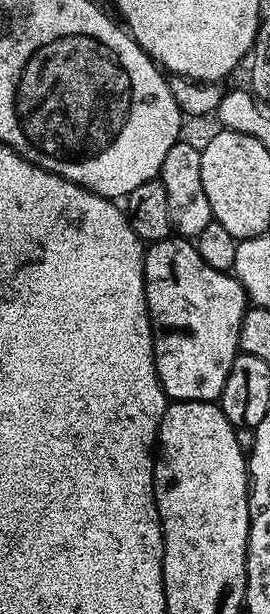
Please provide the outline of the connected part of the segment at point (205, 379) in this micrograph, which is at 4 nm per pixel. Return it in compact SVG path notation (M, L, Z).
M170 236L152 243L145 252L145 299L149 309L149 321L153 324L153 359L161 386L165 389L166 399L174 402L217 402L223 392L223 384L227 384L227 372L231 372L231 364L238 356L239 328L243 324L243 316L247 309L245 290L234 278L232 273L211 268L203 260L200 249L190 239L180 236Z

